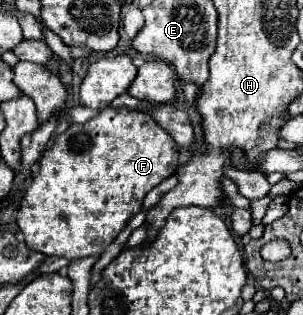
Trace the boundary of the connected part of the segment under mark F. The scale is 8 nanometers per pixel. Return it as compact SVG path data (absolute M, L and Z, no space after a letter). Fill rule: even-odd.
M105 107L83 125L71 125L53 139L53 145L39 161L39 173L21 199L17 225L25 243L43 255L65 259L101 257L105 247L117 237L127 221L141 209L143 197L155 185L171 177L179 163L179 147L173 137L151 119L145 111Z

